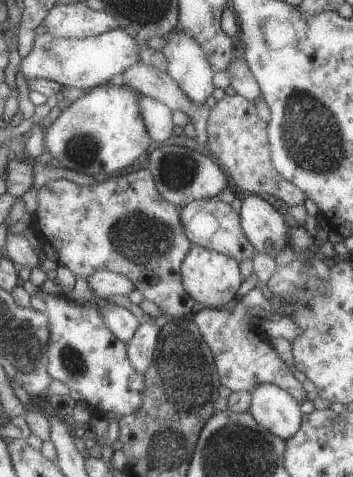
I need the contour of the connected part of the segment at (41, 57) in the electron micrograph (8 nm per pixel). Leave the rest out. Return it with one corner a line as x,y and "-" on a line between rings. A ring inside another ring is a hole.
114,29
97,37
83,39
54,38
49,32
36,37
34,50
20,66
25,82
47,79
63,87
93,90
111,80
120,80
131,66
138,64
139,44
122,29

